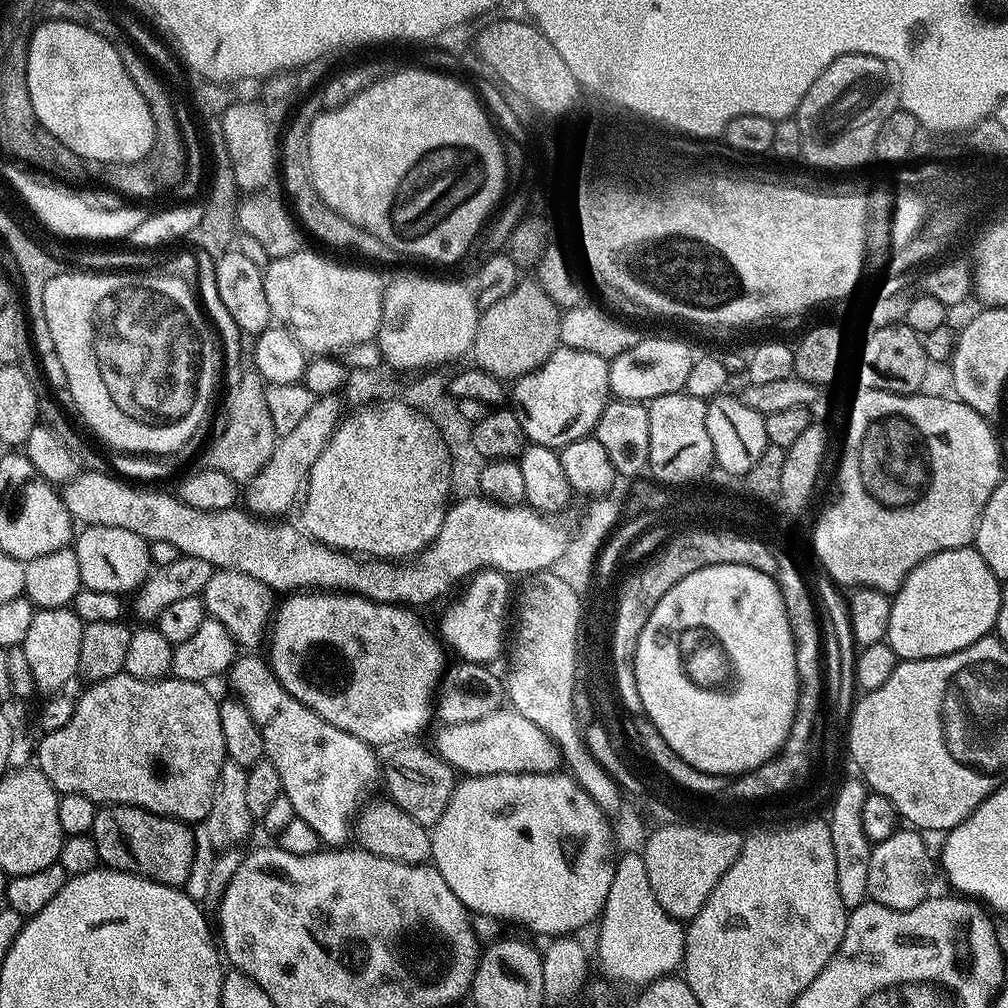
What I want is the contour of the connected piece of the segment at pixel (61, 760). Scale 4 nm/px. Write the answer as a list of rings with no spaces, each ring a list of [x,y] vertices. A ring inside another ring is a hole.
[[[125,671],[105,680],[95,681],[85,690],[84,697],[76,700],[76,709],[70,722],[66,722],[62,730],[44,732],[41,735],[40,749],[36,752],[35,763],[40,773],[56,787],[57,793],[77,792],[104,806],[132,804],[135,808],[144,808],[147,812],[153,812],[159,816],[171,816],[174,820],[202,822],[212,808],[214,786],[218,782],[218,774],[226,759],[222,718],[219,717],[220,704],[204,688],[207,687],[203,683],[175,678],[165,678],[162,680],[162,686],[148,688],[148,686],[142,686],[142,680],[129,676]],[[132,690],[134,692],[154,690],[160,696],[160,722],[166,724],[166,728],[174,730],[174,734],[162,732],[156,738],[124,740],[122,732],[110,730],[112,718],[116,720],[120,712],[128,710],[132,706],[130,704],[132,698],[146,698],[146,696],[132,694]]]

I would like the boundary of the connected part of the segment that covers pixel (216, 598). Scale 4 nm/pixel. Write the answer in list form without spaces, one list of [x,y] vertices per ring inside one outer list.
[[[229,568],[213,571],[210,582],[206,582],[206,590],[202,599],[211,619],[222,622],[226,630],[236,639],[237,645],[244,650],[256,650],[260,643],[265,643],[266,633],[274,620],[273,589],[267,588],[258,578],[250,578],[250,574],[235,572]]]

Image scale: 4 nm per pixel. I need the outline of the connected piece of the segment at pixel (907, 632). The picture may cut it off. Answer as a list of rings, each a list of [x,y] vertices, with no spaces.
[[[975,547],[939,552],[924,560],[895,593],[886,642],[900,660],[929,660],[962,650],[996,627],[1001,581]]]

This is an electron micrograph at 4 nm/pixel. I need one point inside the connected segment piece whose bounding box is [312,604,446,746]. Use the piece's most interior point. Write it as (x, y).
(392, 697)

